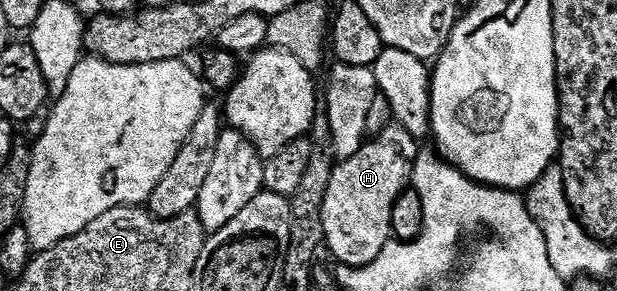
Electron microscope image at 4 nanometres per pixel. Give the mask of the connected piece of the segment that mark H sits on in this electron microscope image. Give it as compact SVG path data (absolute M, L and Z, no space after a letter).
M393 123L384 128L378 136L365 142L358 153L341 160L335 166L322 207L322 223L325 246L327 250L330 249L339 264L352 267L366 266L380 255L380 251L391 240L394 205L411 182L419 150L418 140L412 134L407 133L404 127Z

